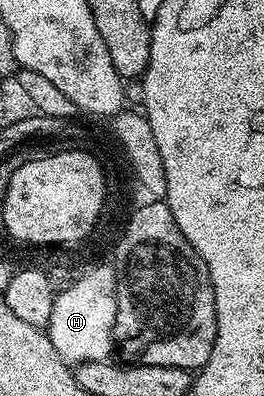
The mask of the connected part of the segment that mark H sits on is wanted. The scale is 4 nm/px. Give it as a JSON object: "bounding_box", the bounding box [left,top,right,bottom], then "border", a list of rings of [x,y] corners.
{"bounding_box":[47,269,117,365],"border":[[[109,269],[93,270],[93,274],[75,281],[69,289],[55,295],[47,334],[59,357],[70,365],[87,361],[108,360],[114,350],[113,326],[117,312],[117,292],[113,289]]]}

